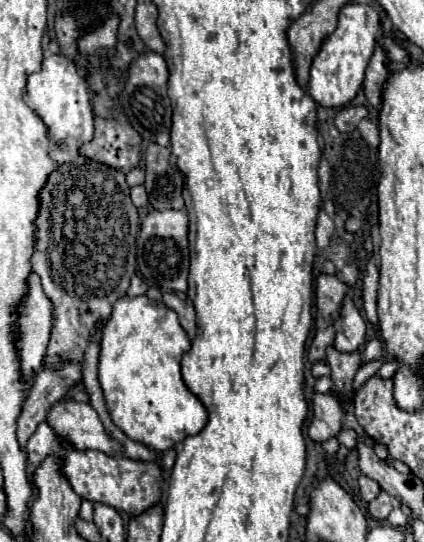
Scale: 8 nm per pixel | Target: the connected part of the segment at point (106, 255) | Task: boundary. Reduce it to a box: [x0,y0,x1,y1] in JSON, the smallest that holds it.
[32,157,140,365]

